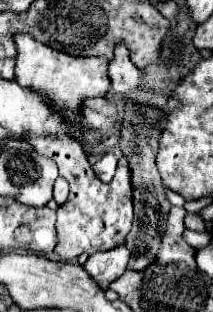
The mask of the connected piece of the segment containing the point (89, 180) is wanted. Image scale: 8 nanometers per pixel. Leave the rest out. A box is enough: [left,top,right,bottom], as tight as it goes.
[27,136,133,260]

